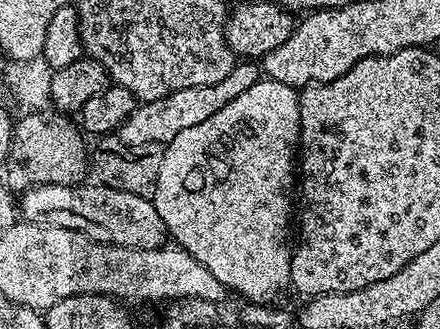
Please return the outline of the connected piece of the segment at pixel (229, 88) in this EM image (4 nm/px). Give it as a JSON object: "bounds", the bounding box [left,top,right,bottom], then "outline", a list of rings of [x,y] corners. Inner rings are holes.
{"bounds":[115,60,262,147],"outline":[[[242,60],[234,64],[231,75],[227,75],[227,79],[219,79],[219,83],[183,87],[183,91],[171,91],[171,95],[163,95],[163,99],[140,102],[136,111],[118,127],[115,135],[127,147],[147,147],[147,143],[166,146],[171,139],[175,139],[175,135],[179,135],[179,131],[187,131],[187,127],[195,127],[211,119],[215,111],[223,111],[231,99],[243,95],[247,87],[255,87],[255,83],[262,77],[262,70],[252,60]]]}

